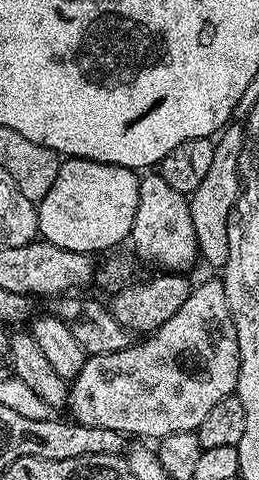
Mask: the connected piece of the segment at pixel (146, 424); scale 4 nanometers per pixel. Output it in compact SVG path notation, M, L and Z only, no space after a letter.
M223 279L197 283L190 298L182 302L178 314L174 314L170 322L162 322L160 328L141 340L144 340L141 344L129 343L127 348L114 354L85 359L82 370L71 381L66 405L67 411L72 411L71 419L75 423L106 426L106 430L118 430L128 438L159 438L179 432L195 432L217 402L235 393L240 355Z

